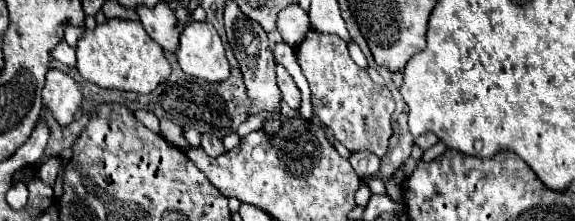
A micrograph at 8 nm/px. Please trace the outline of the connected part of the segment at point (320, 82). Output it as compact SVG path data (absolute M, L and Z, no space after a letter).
M311 29L303 43L297 45L297 61L311 87L315 115L331 129L333 137L351 153L371 151L383 157L391 137L391 117L395 101L387 87L371 81L367 71L355 65L347 51L347 43L337 35L327 35Z

